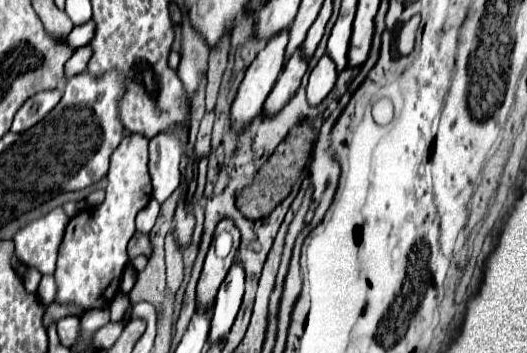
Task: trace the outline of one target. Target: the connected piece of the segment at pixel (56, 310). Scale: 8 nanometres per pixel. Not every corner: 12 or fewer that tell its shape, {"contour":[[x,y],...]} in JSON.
{"contour":[[72,304],[46,306],[43,324],[47,328],[68,315],[80,317],[82,311]]}

